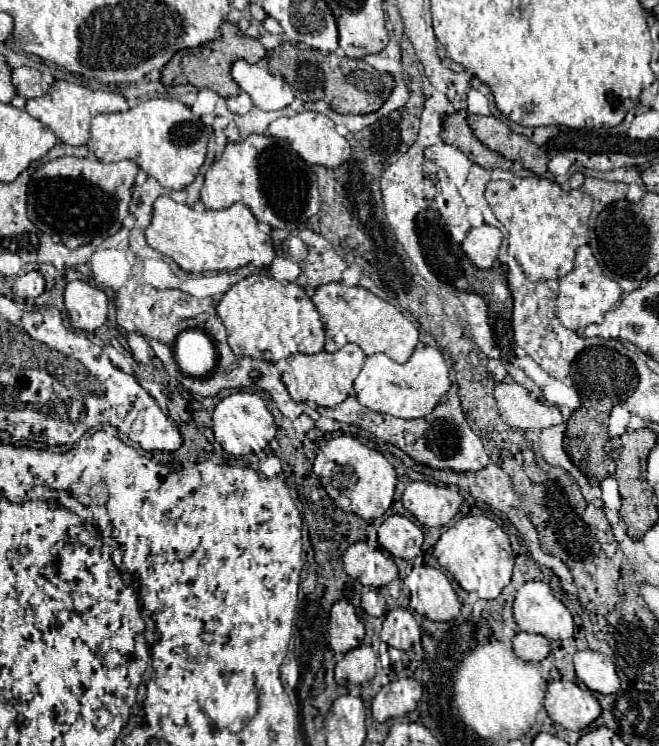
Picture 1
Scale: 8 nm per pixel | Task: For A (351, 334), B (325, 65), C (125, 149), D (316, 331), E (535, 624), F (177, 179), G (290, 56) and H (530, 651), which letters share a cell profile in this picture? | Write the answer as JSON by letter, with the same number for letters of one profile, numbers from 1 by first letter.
{"A":1,"B":2,"C":3,"D":4,"E":5,"F":3,"G":2,"H":6}

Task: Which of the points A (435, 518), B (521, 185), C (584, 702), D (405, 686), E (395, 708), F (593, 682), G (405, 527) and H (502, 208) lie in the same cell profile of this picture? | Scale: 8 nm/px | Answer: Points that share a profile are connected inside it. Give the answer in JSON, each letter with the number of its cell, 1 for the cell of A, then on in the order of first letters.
{"A":1,"B":2,"C":3,"D":4,"E":4,"F":5,"G":6,"H":2}

